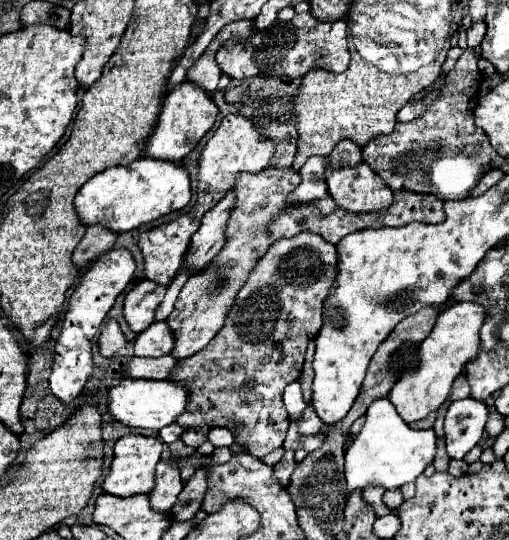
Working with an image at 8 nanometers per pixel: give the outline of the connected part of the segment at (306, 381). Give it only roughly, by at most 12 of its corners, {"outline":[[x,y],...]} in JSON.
{"outline":[[314,341],[308,343],[304,371],[300,375],[304,401],[310,403]]}

